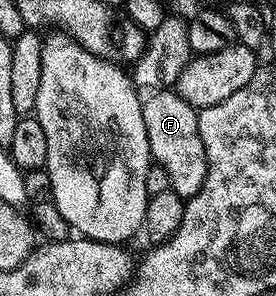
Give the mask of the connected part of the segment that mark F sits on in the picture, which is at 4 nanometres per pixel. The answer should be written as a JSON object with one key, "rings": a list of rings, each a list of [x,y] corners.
{"rings":[[[172,88],[150,92],[143,101],[143,123],[147,126],[152,164],[163,167],[170,189],[175,191],[175,195],[186,199],[196,195],[207,175],[207,151],[199,135],[197,114],[198,110],[187,104]]]}

